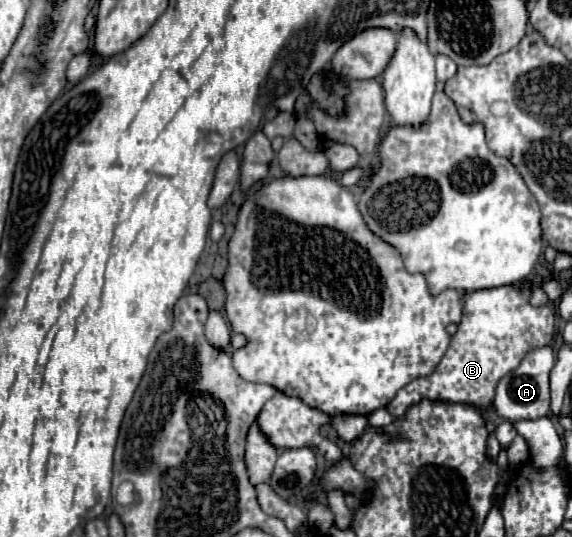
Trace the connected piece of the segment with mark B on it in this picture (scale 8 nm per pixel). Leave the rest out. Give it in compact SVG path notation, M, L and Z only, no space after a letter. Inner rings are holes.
M499 286L491 290L477 290L469 292L465 296L465 310L463 310L463 320L459 324L457 334L453 336L449 350L445 352L445 358L439 362L437 370L429 378L417 378L417 382L411 382L393 398L393 402L387 406L389 414L393 416L403 416L411 406L431 400L431 402L461 402L461 404L471 404L479 410L489 410L495 400L495 388L497 382L513 372L521 360L525 358L527 352L539 348L539 346L549 346L553 340L555 332L555 312L551 306L533 306L531 304L531 288L519 290L517 286Z

